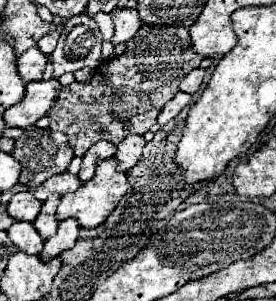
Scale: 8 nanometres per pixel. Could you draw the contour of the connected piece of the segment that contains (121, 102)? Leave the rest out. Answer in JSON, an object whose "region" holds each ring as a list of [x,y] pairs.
{"region":[[[142,24],[138,34],[126,42],[124,54],[102,62],[90,82],[62,86],[54,106],[48,110],[50,128],[68,134],[76,156],[84,156],[100,140],[118,144],[128,134],[144,134],[156,124],[156,116],[164,104],[176,96],[182,78],[198,68],[200,62],[202,56],[194,52],[186,28]]]}

